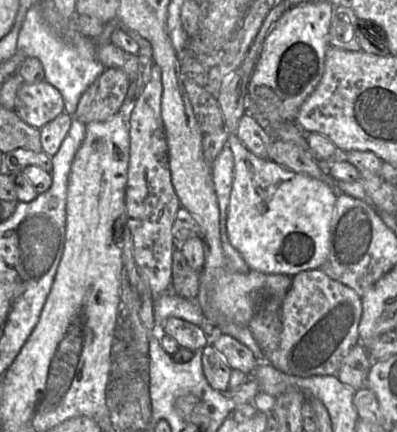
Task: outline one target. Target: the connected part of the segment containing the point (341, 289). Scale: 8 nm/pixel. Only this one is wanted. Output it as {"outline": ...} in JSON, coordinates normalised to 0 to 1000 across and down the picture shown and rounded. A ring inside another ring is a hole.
{"outline":[[[809,623],[753,630],[736,639],[710,697],[700,803],[665,826],[665,838],[723,868],[758,875],[849,870],[866,829],[904,794],[909,729],[909,688],[887,667],[834,646]]]}

